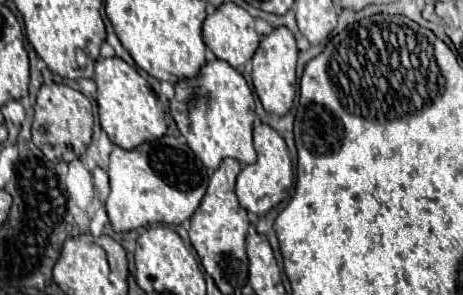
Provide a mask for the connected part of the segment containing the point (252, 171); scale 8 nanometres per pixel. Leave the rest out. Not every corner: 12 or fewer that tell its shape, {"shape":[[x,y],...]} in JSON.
{"shape":[[268,124],[236,178],[238,202],[264,216],[288,196],[292,160]]}

